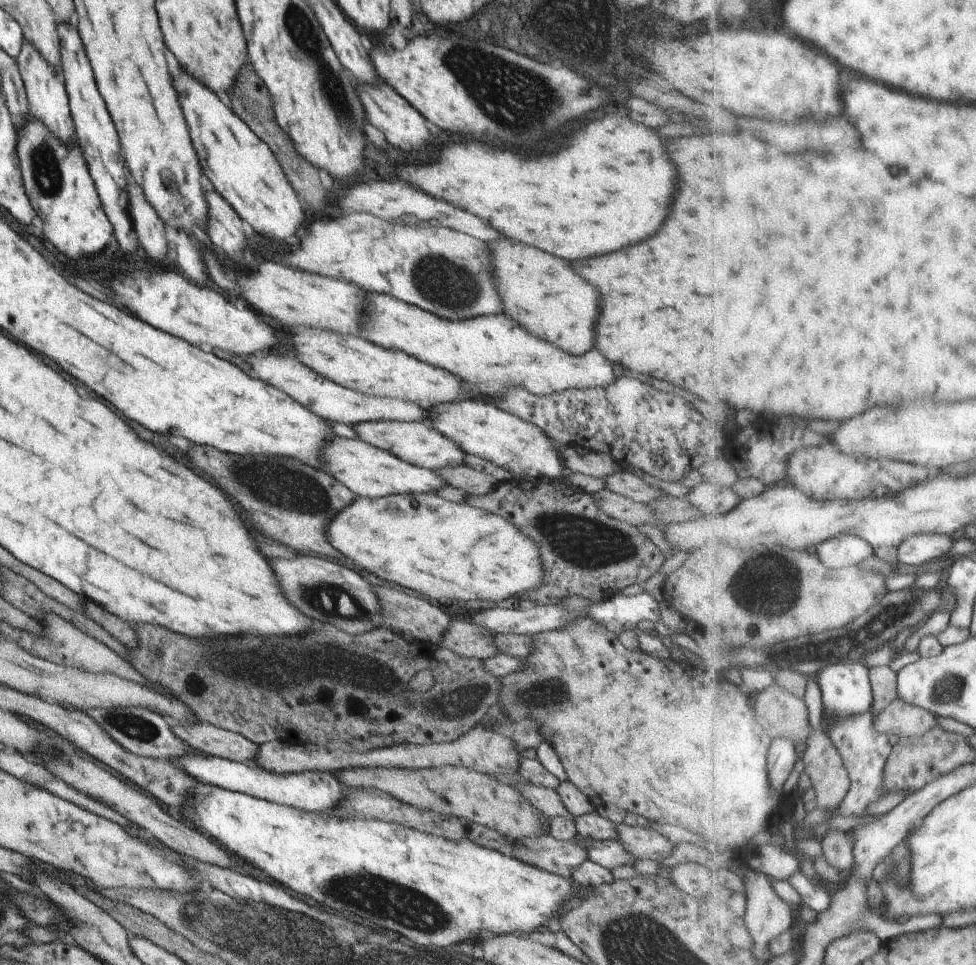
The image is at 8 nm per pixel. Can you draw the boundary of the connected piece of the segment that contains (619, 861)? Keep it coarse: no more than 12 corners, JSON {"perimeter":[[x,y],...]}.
{"perimeter":[[615,839],[587,842],[587,859],[607,870],[632,866]]}

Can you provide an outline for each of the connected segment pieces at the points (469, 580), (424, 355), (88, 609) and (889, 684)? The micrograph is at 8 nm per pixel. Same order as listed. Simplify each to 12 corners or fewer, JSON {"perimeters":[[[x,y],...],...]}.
{"perimeters":[[[435,493],[357,496],[327,528],[425,599],[541,584],[535,542]],[[366,291],[357,337],[485,394],[615,380],[503,314],[445,322]],[[87,602],[83,614],[124,647],[137,646],[127,622]],[[871,666],[871,712],[883,712],[899,699],[897,671]]]}

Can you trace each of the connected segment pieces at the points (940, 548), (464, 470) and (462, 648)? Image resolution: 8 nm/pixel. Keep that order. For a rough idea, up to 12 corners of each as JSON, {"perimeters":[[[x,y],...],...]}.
{"perimeters":[[[943,534],[911,536],[897,562],[917,567],[943,558],[956,541]],[[464,464],[435,472],[467,495],[486,493],[496,483]],[[451,618],[438,646],[482,661],[497,653],[493,636]]]}

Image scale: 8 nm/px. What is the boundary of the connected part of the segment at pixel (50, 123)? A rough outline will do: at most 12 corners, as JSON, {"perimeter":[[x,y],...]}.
{"perimeter":[[27,40],[14,60],[28,114],[61,144],[74,128],[61,74]]}

